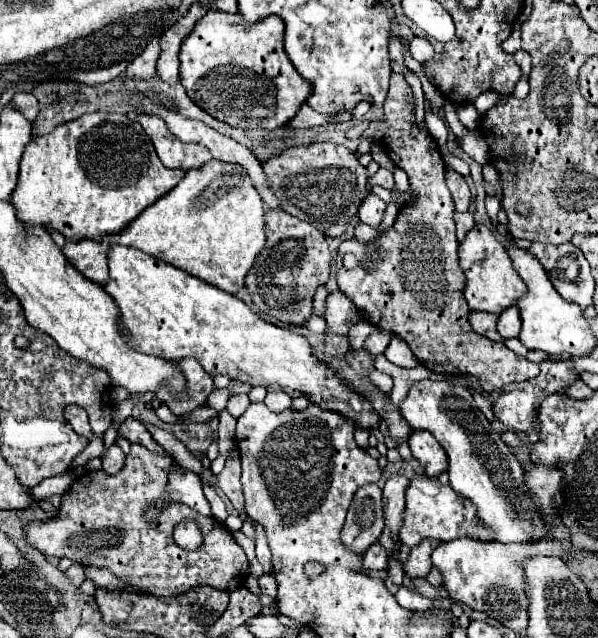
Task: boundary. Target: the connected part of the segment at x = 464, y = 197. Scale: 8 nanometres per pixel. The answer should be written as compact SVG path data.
M447 169L447 183L449 183L449 189L453 193L457 211L465 213L469 209L469 201L471 201L471 193L469 193L465 179L459 173L455 173L453 169Z

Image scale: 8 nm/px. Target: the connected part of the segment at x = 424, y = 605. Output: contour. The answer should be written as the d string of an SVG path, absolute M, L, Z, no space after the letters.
M401 587L399 593L395 593L395 599L397 599L399 605L403 605L403 607L407 607L411 611L427 611L435 603L435 599L429 599L429 597L421 595L421 593L417 593L417 591L407 589L407 587Z

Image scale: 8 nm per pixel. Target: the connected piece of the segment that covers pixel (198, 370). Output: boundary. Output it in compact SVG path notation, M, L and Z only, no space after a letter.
M187 357L181 361L181 369L185 373L185 379L187 379L187 399L183 401L175 401L175 403L167 403L169 409L175 413L175 415L185 415L189 411L193 411L195 407L203 405L207 401L207 395L213 391L213 379L209 373L205 373L205 369L193 359L193 357Z

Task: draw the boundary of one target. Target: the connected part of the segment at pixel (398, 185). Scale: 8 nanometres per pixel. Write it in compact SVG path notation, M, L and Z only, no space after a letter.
M396 168L393 177L395 181L395 189L392 191L393 195L400 195L409 188L409 179L405 171Z

